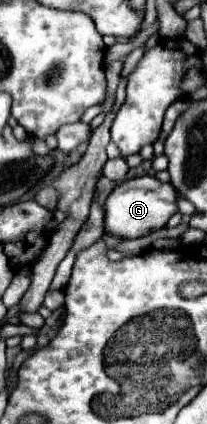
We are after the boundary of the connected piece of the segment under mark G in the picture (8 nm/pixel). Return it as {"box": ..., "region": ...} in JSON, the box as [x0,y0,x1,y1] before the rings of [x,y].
{"box":[104,175,178,239],"region":[[[150,175],[128,179],[128,181],[120,183],[106,201],[104,229],[106,229],[106,233],[112,233],[116,237],[126,237],[126,239],[150,235],[152,231],[166,227],[168,219],[174,213],[178,213],[176,201],[178,201],[178,193],[172,183],[162,183],[160,179],[150,177]]]}

